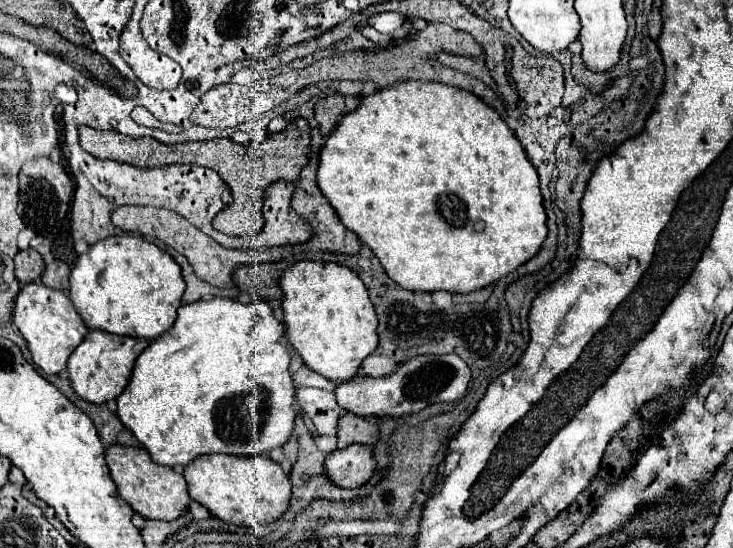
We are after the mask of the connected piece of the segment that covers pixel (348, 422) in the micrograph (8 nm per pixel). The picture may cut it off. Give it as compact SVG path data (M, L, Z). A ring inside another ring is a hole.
M345 413L339 419L339 447L349 447L353 443L361 443L361 445L369 445L373 447L379 439L379 425L375 419L367 419L367 417L353 417L351 413Z

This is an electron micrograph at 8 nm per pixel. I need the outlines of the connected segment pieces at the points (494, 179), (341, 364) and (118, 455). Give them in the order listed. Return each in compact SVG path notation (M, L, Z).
M403 81L401 85L393 85L389 89L381 89L369 97L363 97L359 107L347 113L337 129L329 135L325 149L321 151L317 183L323 189L323 195L329 199L331 207L337 211L341 223L349 227L359 239L377 255L387 275L407 291L449 291L449 293L471 293L479 291L497 279L509 275L517 267L525 265L531 257L537 255L543 241L547 239L547 215L543 209L543 197L539 191L539 177L535 167L525 155L525 149L515 139L513 131L507 123L489 109L479 97L473 93L465 93L463 89L453 89L451 85L437 85L433 81Z
M301 261L283 273L281 289L285 335L305 365L335 383L353 379L363 359L379 345L377 313L357 273L337 263Z
M113 445L105 453L111 477L119 489L119 495L135 509L145 519L155 519L155 521L175 521L179 519L189 503L191 497L187 493L187 481L181 473L177 473L171 467L157 465L149 453L141 447L123 447L123 445Z

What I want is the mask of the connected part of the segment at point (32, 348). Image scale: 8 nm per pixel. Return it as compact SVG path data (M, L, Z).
M29 283L21 289L21 293L15 299L15 315L13 323L21 331L21 335L27 341L29 353L33 357L33 363L43 369L45 373L59 373L65 369L67 359L71 351L83 341L87 335L87 327L79 313L75 311L71 299L57 289L49 289L41 283Z

